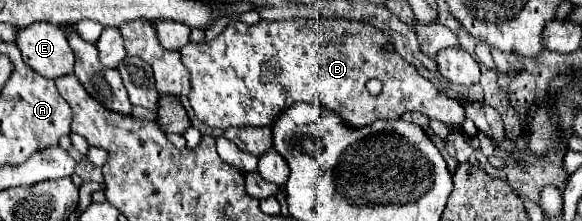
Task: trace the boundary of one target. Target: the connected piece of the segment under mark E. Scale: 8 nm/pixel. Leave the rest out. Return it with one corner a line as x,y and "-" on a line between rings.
28,25
28,29
18,29
16,33
16,47
20,49
24,61
40,75
48,79
56,79
74,71
74,53
66,41
66,35
56,25

